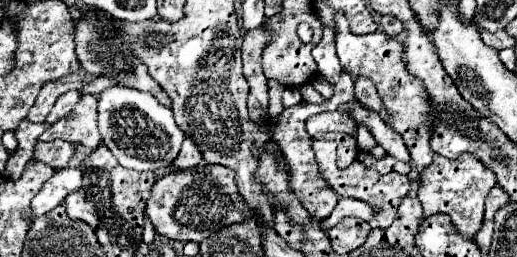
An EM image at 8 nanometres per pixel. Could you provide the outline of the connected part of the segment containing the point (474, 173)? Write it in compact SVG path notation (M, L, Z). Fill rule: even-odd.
M461 154L455 160L435 156L431 166L421 174L421 188L417 192L417 198L423 204L423 218L425 214L445 212L451 216L455 230L473 240L475 232L481 228L483 202L496 184L495 174L491 174L491 170L487 170L473 154Z

